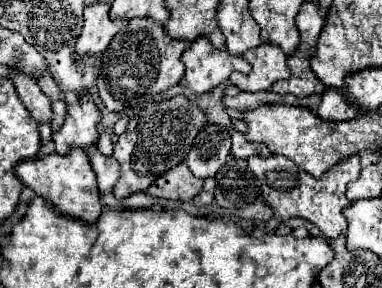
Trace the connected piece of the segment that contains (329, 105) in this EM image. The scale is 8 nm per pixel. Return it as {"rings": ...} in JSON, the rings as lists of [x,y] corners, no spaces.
{"rings":[[[330,87],[322,95],[322,101],[320,101],[320,107],[316,109],[316,115],[320,115],[320,119],[324,119],[324,121],[338,123],[338,121],[350,121],[360,113],[356,113],[356,109],[348,103],[348,99],[340,91]]]}

